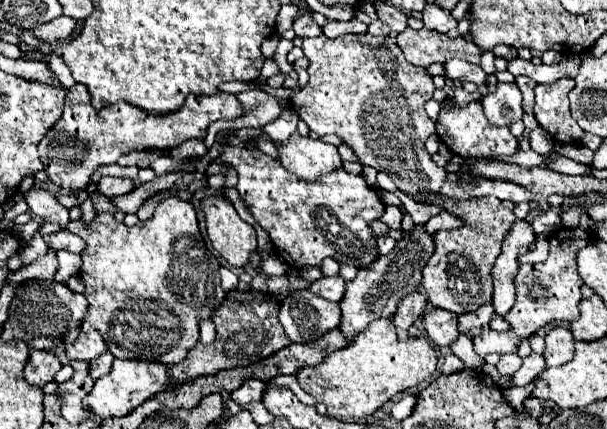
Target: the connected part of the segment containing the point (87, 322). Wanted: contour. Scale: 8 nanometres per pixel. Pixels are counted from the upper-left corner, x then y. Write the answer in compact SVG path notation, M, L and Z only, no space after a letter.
M177 196L165 198L151 220L139 222L133 228L125 224L117 224L113 214L97 214L91 224L85 224L81 218L65 224L69 232L75 232L87 242L87 248L81 252L83 266L79 270L79 278L85 284L83 296L89 302L87 314L81 322L81 330L97 330L107 342L107 350L115 358L127 360L147 360L161 362L165 366L181 362L191 346L199 340L197 322L203 316L211 316L211 312L223 302L223 288L219 284L219 262L205 248L201 238L195 208L179 200Z

